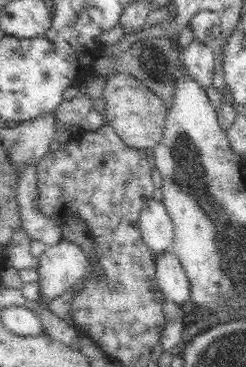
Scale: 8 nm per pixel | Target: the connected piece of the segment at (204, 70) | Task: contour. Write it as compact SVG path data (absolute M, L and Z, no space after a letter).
M193 40L183 51L181 51L183 64L189 76L205 90L213 83L214 63L213 50L207 45Z

